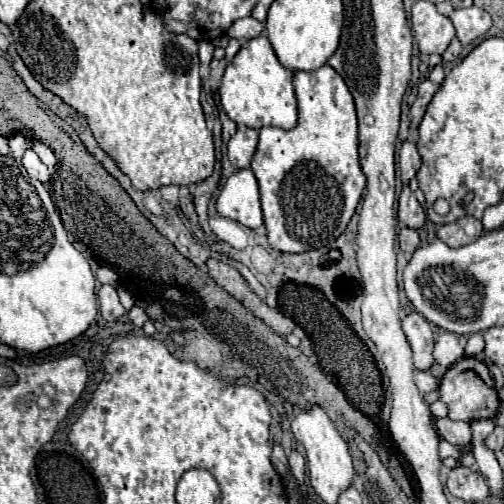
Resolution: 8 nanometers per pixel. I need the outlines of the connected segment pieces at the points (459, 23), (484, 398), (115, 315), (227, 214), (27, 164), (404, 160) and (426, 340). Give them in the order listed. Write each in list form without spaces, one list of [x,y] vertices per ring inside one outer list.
[[[470,6],[470,8],[460,8],[460,10],[454,10],[450,14],[450,20],[456,28],[456,34],[458,34],[458,40],[468,46],[470,42],[474,42],[476,38],[484,36],[490,26],[492,26],[492,18],[486,10],[478,8],[478,6]]]
[[[466,356],[458,362],[454,362],[448,372],[440,378],[440,400],[448,406],[448,418],[450,420],[462,420],[462,422],[474,422],[478,416],[482,416],[482,420],[486,418],[494,418],[498,414],[500,408],[500,398],[498,398],[498,390],[494,388],[494,380],[488,374],[488,380],[484,380],[478,372],[488,372],[488,366],[472,356]]]
[[[100,286],[98,288],[98,300],[100,300],[100,312],[102,312],[102,316],[104,316],[104,320],[108,320],[108,322],[114,322],[114,320],[118,320],[120,316],[124,316],[126,314],[126,310],[124,310],[124,306],[120,304],[120,300],[118,300],[118,294],[116,294],[116,290],[112,288],[112,286]]]
[[[250,168],[238,170],[228,178],[224,184],[216,210],[220,216],[240,222],[248,228],[262,226],[262,210],[260,210],[260,194],[258,194],[258,182],[254,178],[254,172]]]
[[[28,148],[28,150],[24,152],[24,156],[22,156],[22,166],[26,168],[26,172],[28,172],[30,178],[40,180],[42,184],[48,184],[48,182],[50,182],[50,170],[42,164],[42,160],[38,158],[38,154],[36,154],[34,150]]]
[[[410,140],[402,142],[398,162],[400,162],[400,170],[402,170],[402,182],[408,184],[408,180],[414,178],[420,168],[420,154],[418,154],[414,142],[410,142]]]
[[[416,312],[408,314],[402,320],[402,330],[414,352],[414,366],[418,370],[428,370],[434,364],[434,358],[432,358],[434,336],[432,336],[428,320]]]

